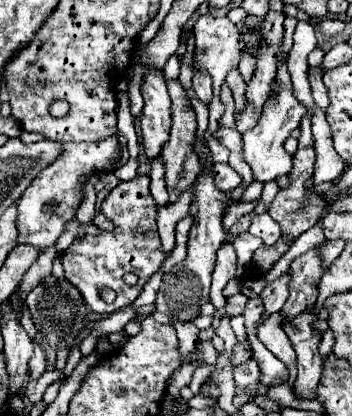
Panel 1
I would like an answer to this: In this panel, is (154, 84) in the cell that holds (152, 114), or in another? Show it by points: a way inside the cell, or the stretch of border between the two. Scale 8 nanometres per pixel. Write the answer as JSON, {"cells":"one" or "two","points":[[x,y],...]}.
{"cells":"one","points":[[161,91]]}

